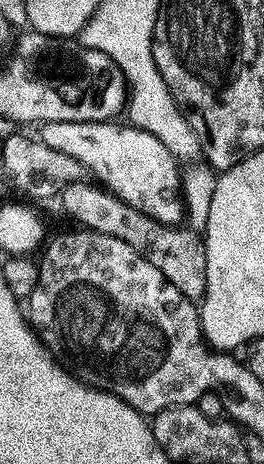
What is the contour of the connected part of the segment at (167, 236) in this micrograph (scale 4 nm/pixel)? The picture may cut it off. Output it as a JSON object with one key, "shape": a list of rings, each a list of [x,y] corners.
{"shape":[[[91,183],[72,184],[63,192],[62,201],[64,200],[64,208],[68,211],[69,218],[77,220],[80,223],[77,225],[81,229],[126,242],[126,246],[142,254],[146,262],[162,270],[165,278],[174,286],[178,286],[178,290],[187,300],[203,301],[208,287],[206,286],[206,246],[201,233],[184,226],[172,227],[160,224],[154,218],[134,210],[103,187]]]}

